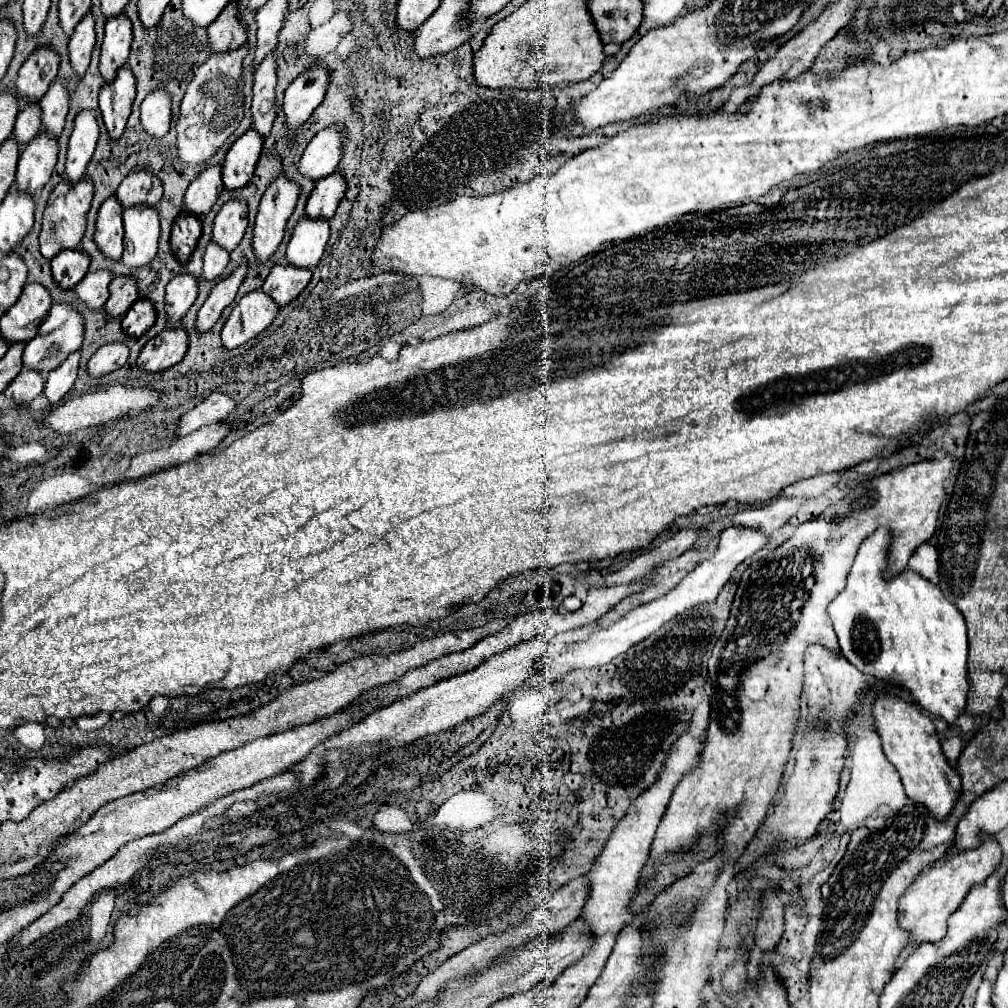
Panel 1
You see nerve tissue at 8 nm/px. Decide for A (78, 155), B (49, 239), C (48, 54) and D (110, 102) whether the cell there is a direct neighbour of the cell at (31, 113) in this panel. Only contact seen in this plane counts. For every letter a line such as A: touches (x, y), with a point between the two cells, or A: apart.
A: apart
B: apart
C: touches (29, 100)
D: apart

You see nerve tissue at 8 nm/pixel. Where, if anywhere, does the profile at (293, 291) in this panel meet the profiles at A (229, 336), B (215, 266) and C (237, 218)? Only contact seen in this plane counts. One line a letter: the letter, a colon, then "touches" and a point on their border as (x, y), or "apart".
A: touches (270, 297)
B: apart
C: apart

